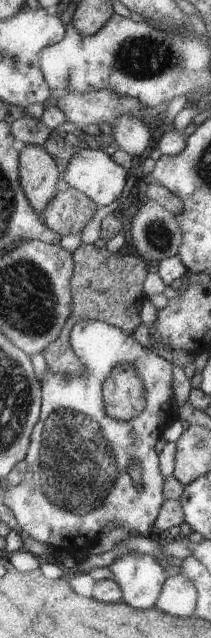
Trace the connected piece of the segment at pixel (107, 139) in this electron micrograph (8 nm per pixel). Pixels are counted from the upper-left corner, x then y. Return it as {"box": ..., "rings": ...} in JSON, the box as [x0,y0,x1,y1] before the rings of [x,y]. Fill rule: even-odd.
{"box":[42,121,119,170],"rings":[[[69,121],[51,130],[50,136],[42,148],[56,160],[61,170],[65,169],[68,162],[72,160],[72,156],[80,150],[96,149],[110,156],[119,150],[113,136],[102,133],[98,136],[90,136],[82,128],[76,127]]]}

